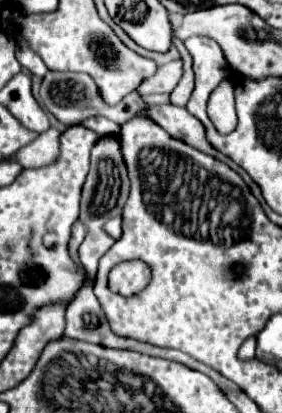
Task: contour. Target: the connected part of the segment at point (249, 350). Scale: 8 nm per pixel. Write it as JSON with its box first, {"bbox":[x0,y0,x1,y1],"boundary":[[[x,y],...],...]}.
{"bbox":[238,336,256,360],"boundary":[[[251,336],[243,342],[241,345],[238,355],[241,360],[249,360],[255,356],[256,351],[256,336]]]}

